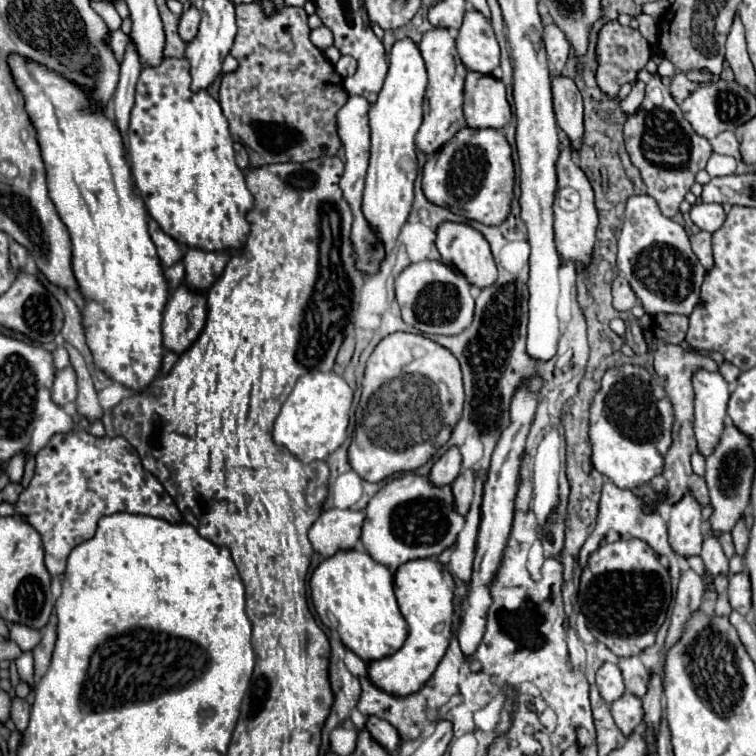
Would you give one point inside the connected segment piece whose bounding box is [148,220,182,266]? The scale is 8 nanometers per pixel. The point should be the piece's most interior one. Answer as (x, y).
(169, 252)

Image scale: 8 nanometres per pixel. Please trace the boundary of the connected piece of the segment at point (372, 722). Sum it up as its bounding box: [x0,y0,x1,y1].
[366,716,402,754]

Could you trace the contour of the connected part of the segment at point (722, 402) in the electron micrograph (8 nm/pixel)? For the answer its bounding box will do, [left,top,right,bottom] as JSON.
[692,368,730,456]

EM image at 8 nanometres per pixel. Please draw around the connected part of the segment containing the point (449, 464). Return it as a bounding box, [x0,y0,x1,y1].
[430,448,462,488]

